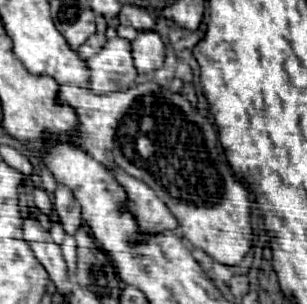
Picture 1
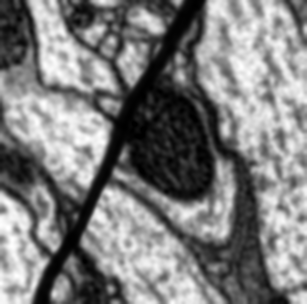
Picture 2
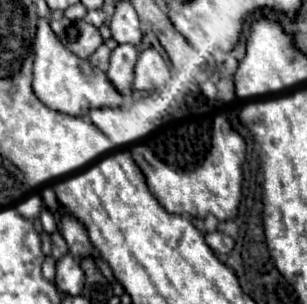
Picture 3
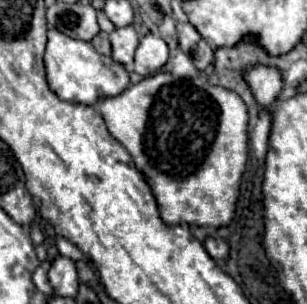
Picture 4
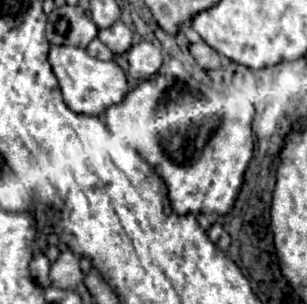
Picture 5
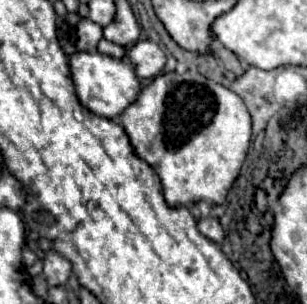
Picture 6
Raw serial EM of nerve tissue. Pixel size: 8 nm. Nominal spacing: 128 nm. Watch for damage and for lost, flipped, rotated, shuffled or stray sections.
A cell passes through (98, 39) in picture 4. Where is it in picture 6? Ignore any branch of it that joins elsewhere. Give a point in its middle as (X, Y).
(110, 49)

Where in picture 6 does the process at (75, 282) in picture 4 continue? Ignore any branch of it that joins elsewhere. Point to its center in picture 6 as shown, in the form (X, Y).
(56, 269)

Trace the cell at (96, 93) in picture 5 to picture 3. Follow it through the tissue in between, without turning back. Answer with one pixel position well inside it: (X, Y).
(64, 84)

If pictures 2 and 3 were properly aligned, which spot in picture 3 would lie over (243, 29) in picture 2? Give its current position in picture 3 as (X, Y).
(268, 43)

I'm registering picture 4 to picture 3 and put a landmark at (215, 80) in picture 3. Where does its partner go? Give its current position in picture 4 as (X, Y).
(204, 70)

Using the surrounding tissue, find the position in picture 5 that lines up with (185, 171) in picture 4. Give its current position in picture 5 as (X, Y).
(191, 169)

